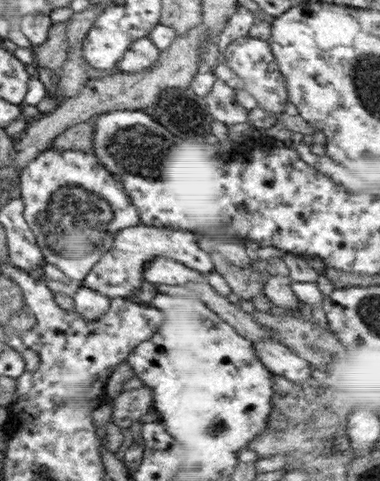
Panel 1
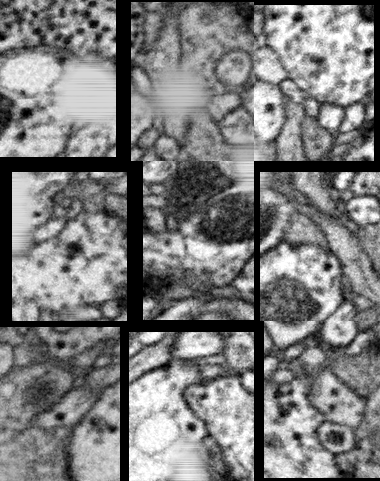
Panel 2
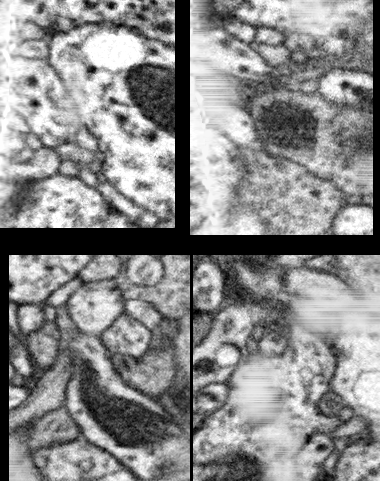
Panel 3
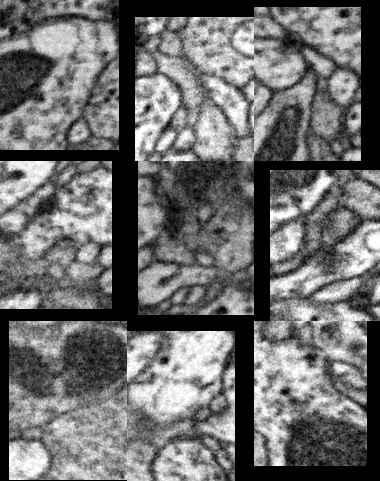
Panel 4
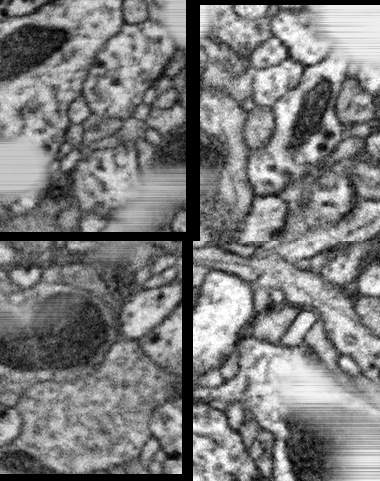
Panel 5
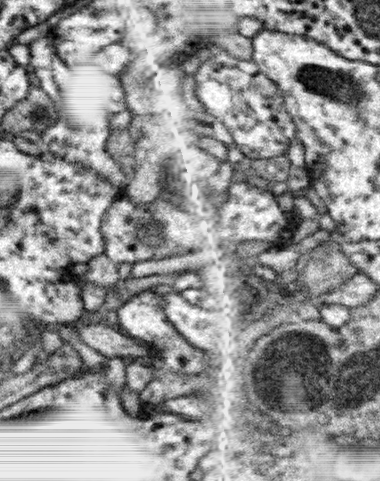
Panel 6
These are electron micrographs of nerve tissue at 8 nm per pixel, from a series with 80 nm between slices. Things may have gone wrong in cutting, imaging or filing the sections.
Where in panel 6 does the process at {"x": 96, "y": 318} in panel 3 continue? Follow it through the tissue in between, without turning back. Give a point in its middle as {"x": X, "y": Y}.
{"x": 74, "y": 37}

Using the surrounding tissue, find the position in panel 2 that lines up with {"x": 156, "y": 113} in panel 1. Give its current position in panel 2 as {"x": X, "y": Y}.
{"x": 223, "y": 179}

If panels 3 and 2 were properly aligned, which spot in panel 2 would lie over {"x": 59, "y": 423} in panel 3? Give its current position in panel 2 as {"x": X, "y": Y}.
{"x": 310, "y": 232}

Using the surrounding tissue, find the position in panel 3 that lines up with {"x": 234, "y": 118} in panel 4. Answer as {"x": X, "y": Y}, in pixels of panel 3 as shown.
{"x": 161, "y": 347}

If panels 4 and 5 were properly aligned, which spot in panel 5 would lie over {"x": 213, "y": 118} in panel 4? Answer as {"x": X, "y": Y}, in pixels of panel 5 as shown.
{"x": 213, "y": 85}

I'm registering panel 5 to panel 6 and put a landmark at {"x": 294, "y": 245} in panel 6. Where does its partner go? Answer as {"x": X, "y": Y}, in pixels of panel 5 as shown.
{"x": 77, "y": 204}

